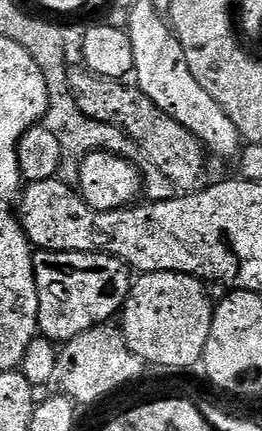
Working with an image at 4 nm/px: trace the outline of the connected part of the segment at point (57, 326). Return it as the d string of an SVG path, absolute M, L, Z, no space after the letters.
M34 252L34 281L38 295L38 331L45 339L65 342L84 334L84 330L101 328L121 313L132 283L132 269L123 260L103 252Z

